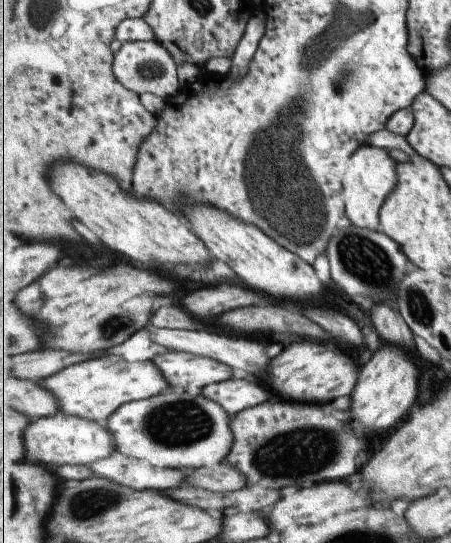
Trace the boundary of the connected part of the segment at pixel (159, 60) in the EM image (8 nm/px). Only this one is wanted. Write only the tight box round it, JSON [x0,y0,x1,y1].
[115,41,181,99]

